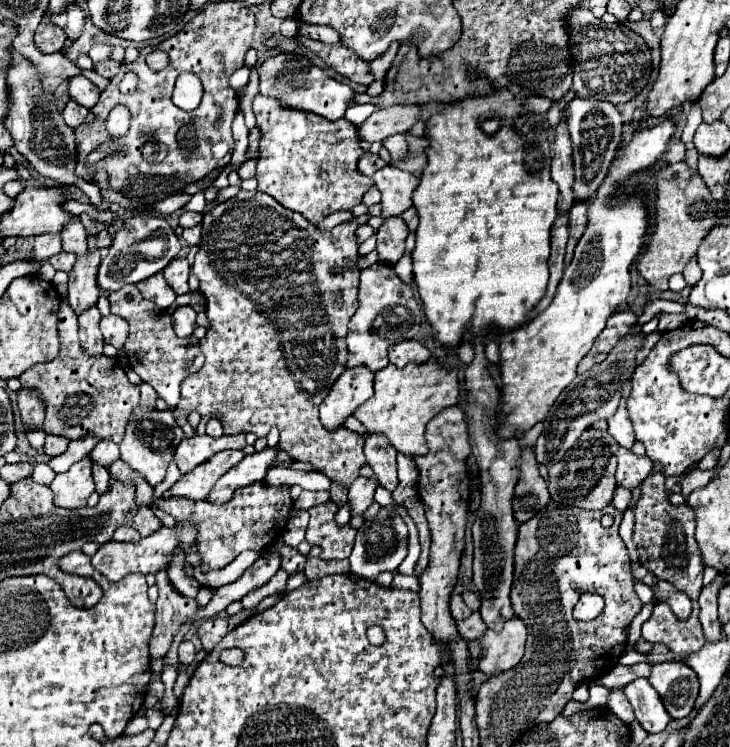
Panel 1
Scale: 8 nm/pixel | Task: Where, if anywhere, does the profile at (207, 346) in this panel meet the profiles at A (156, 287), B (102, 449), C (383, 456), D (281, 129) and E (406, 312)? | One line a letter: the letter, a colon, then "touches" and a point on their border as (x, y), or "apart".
A: apart
B: apart
C: touches (363, 450)
D: touches (287, 207)
E: touches (351, 318)

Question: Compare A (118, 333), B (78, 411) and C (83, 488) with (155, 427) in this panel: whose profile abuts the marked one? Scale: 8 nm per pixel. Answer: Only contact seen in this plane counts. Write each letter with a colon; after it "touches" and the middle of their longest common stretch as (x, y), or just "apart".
A: apart
B: touches (127, 424)
C: apart

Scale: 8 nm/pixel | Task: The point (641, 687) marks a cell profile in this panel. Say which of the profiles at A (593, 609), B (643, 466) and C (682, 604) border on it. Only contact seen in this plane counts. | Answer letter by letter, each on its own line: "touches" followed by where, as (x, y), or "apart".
A: apart
B: apart
C: apart

